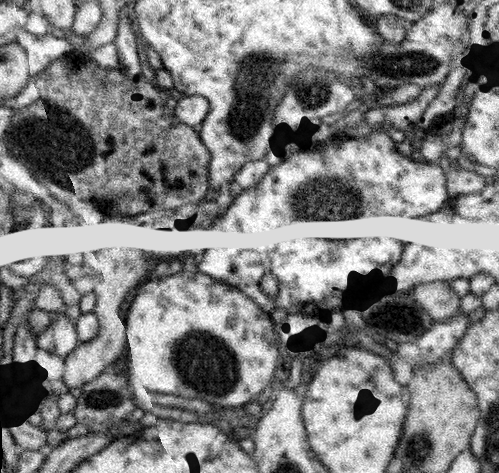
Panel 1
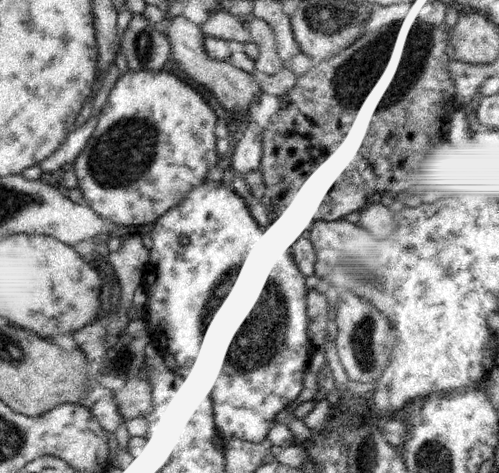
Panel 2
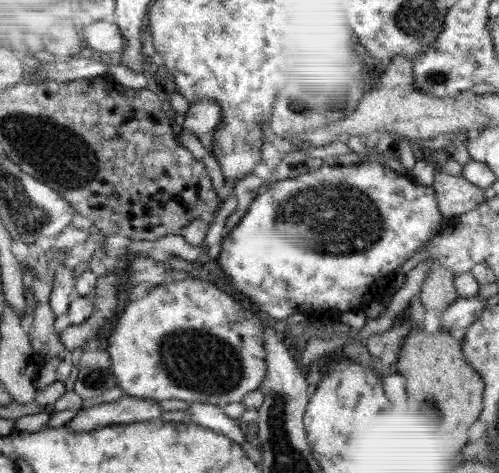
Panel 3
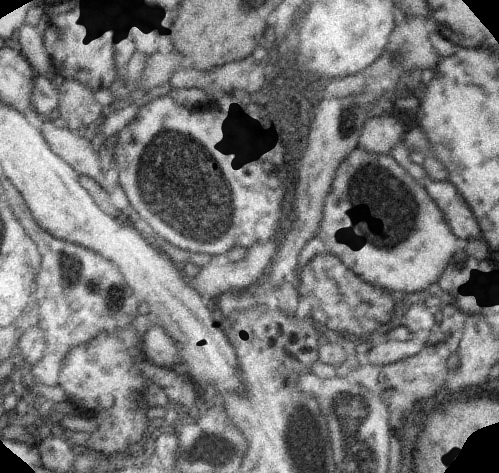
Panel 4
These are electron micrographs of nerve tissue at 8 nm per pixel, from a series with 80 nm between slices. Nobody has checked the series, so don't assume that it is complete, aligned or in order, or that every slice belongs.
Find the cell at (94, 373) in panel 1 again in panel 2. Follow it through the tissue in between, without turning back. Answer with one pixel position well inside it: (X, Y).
(237, 91)

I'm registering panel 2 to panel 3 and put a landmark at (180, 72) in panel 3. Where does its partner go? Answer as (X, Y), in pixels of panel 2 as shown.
(431, 215)

